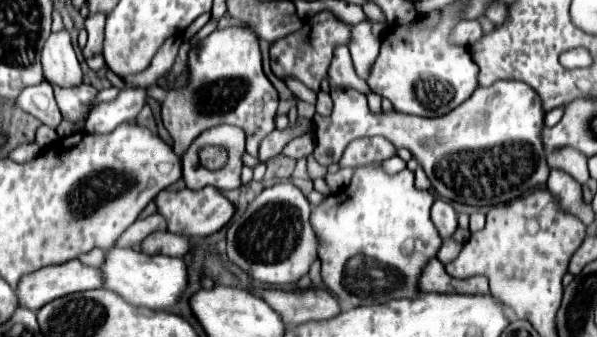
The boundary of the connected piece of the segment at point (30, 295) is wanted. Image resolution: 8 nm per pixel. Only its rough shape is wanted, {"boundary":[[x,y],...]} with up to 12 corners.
{"boundary":[[70,260],[18,284],[38,312],[56,298],[102,286],[100,268]]}

